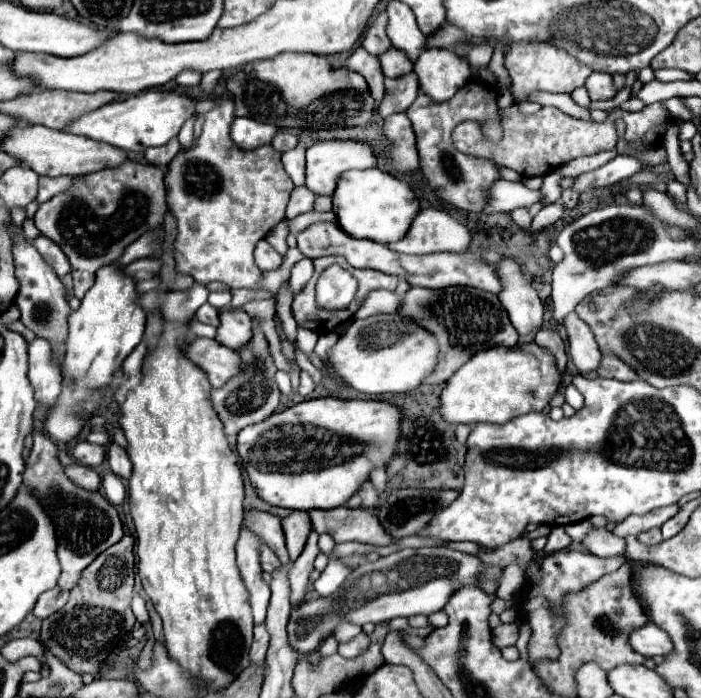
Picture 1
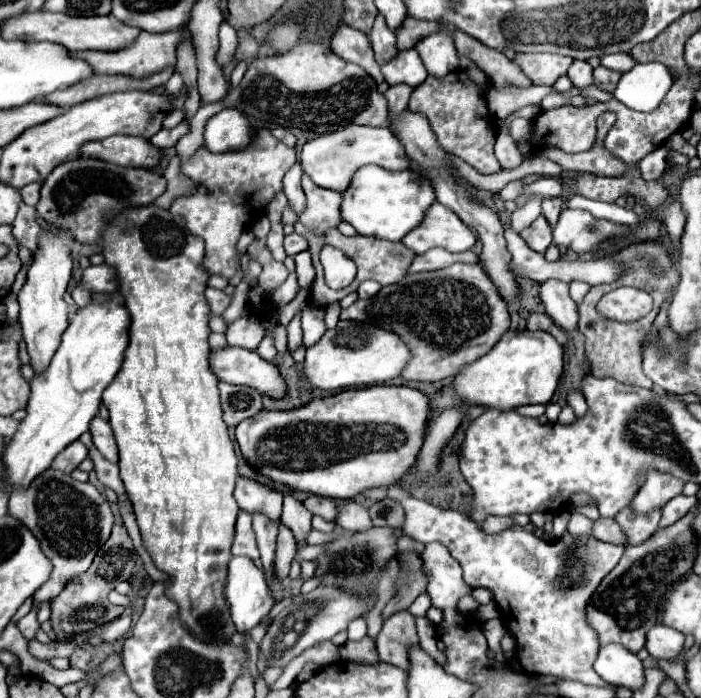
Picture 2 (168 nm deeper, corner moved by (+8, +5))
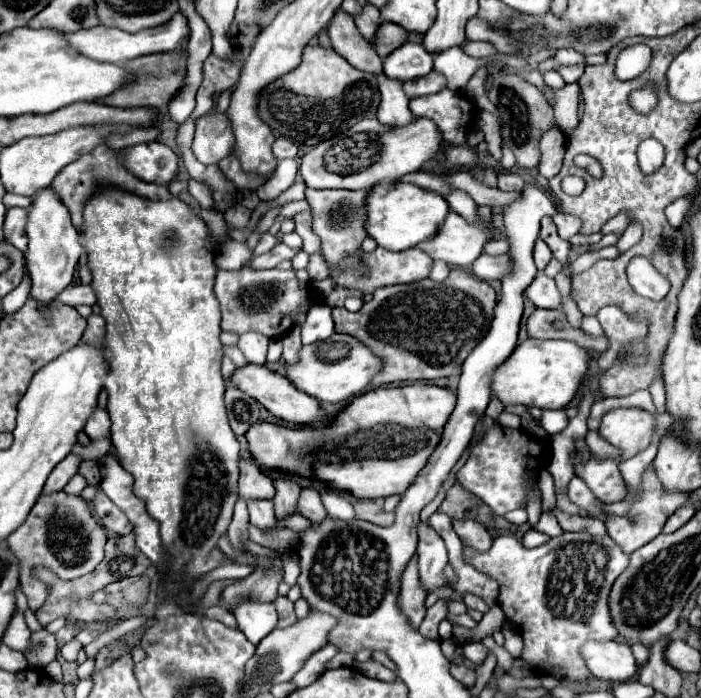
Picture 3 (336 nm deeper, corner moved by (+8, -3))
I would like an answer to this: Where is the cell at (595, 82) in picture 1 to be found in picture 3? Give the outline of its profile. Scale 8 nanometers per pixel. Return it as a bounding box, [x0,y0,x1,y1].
[558,64,584,84]

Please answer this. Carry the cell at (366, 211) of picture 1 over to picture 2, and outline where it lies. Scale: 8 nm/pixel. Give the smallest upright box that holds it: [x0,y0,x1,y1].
[342,166,436,242]

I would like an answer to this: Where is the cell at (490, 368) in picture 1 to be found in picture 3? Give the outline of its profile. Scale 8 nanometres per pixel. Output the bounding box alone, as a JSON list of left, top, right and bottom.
[492,338,590,410]

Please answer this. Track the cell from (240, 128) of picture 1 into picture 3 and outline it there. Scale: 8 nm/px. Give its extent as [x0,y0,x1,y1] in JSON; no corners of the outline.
[192,114,234,164]

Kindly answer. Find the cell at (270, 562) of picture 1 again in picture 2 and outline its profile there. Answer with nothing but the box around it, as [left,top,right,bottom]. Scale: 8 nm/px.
[232,510,260,560]

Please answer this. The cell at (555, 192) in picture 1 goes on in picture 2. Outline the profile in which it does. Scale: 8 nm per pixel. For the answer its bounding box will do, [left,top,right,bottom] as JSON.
[510,196,542,234]

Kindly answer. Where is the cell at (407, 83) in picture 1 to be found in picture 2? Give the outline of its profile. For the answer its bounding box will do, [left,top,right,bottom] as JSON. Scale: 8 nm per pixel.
[382,48,428,86]

